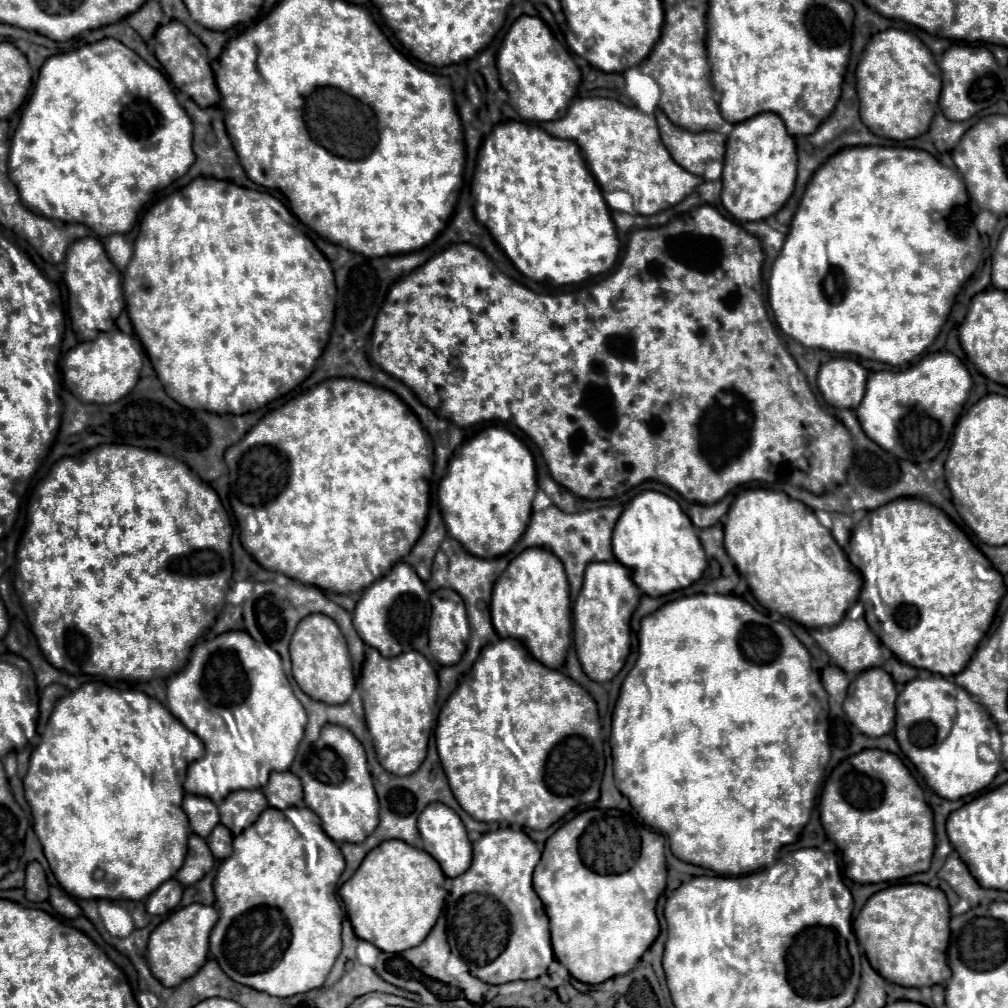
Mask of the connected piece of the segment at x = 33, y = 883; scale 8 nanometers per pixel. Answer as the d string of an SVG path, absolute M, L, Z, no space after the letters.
M30 862L26 866L26 898L30 902L48 900L48 882L42 866L38 862Z

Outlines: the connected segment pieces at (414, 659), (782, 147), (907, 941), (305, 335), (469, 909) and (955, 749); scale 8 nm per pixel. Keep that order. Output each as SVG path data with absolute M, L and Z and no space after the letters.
M368 648L362 668L362 700L366 726L376 746L376 758L384 770L396 776L416 772L426 758L428 738L434 730L438 677L426 656L416 650L384 658L378 650Z
M762 112L750 120L734 124L726 142L726 158L722 172L722 204L738 220L764 220L776 214L796 182L796 144L786 132L778 114Z
M898 884L876 892L872 900L864 904L856 918L856 936L864 946L872 968L882 978L900 986L922 988L942 984L950 978L948 922L950 907L940 888L930 888L926 884Z
M196 178L186 188L158 200L142 218L138 238L134 242L134 256L124 270L124 296L134 332L140 338L170 398L178 400L178 404L186 408L198 408L216 414L246 414L288 394L312 374L314 364L324 350L324 342L328 342L330 338L335 314L336 286L329 261L304 234L298 219L279 200L268 193L236 186L228 180Z
M500 828L496 832L484 834L474 842L472 866L458 878L452 880L452 892L448 900L448 920L452 922L458 938L458 950L472 976L486 984L506 984L514 980L532 980L546 972L548 964L554 960L550 946L548 916L532 888L532 872L541 859L541 851L522 830Z
M914 678L896 698L896 740L908 760L924 776L926 784L942 798L958 800L986 790L1002 764L984 762L978 756L982 744L990 746L996 754L1000 748L1000 732L990 714L978 704L964 688L942 678Z

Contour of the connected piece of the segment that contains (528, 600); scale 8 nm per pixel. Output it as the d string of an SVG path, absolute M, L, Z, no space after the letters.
M526 548L518 554L494 584L490 610L492 624L502 638L522 642L522 646L548 668L558 670L564 664L572 628L570 588L568 582L564 582L562 562L550 550Z

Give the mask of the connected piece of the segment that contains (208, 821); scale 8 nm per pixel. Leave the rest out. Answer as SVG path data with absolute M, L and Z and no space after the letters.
M188 794L184 798L182 808L184 808L184 812L186 812L188 820L190 820L190 828L202 838L206 838L214 830L214 826L220 822L216 804L206 796Z

